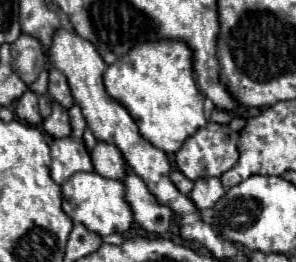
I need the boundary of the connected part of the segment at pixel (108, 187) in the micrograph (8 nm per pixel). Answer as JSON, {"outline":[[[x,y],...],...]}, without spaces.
{"outline":[[[77,172],[63,184],[63,210],[73,222],[85,224],[87,230],[107,236],[113,232],[127,232],[133,224],[133,210],[125,200],[125,184],[109,180],[91,172]]]}

